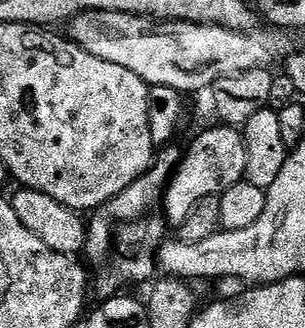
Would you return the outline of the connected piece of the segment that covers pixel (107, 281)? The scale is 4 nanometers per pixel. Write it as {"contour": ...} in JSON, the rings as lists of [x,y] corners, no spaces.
{"contour":[[[162,147],[160,159],[149,171],[131,186],[127,186],[127,190],[123,190],[92,213],[93,221],[90,219],[87,224],[87,253],[89,252],[91,259],[97,260],[93,268],[91,264],[91,272],[95,277],[95,292],[98,292],[98,297],[116,296],[128,289],[125,288],[128,284],[141,284],[144,280],[154,279],[153,272],[158,271],[157,252],[167,240],[165,190],[183,155],[180,147],[173,147]]]}

